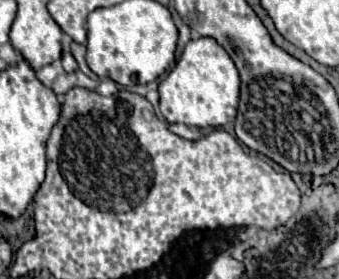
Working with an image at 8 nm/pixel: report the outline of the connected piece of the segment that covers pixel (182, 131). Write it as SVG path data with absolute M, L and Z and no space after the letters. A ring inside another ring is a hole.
M180 123L169 124L169 129L174 134L177 134L178 136L188 140L199 140L199 138L203 136L203 133L200 129L188 127Z

